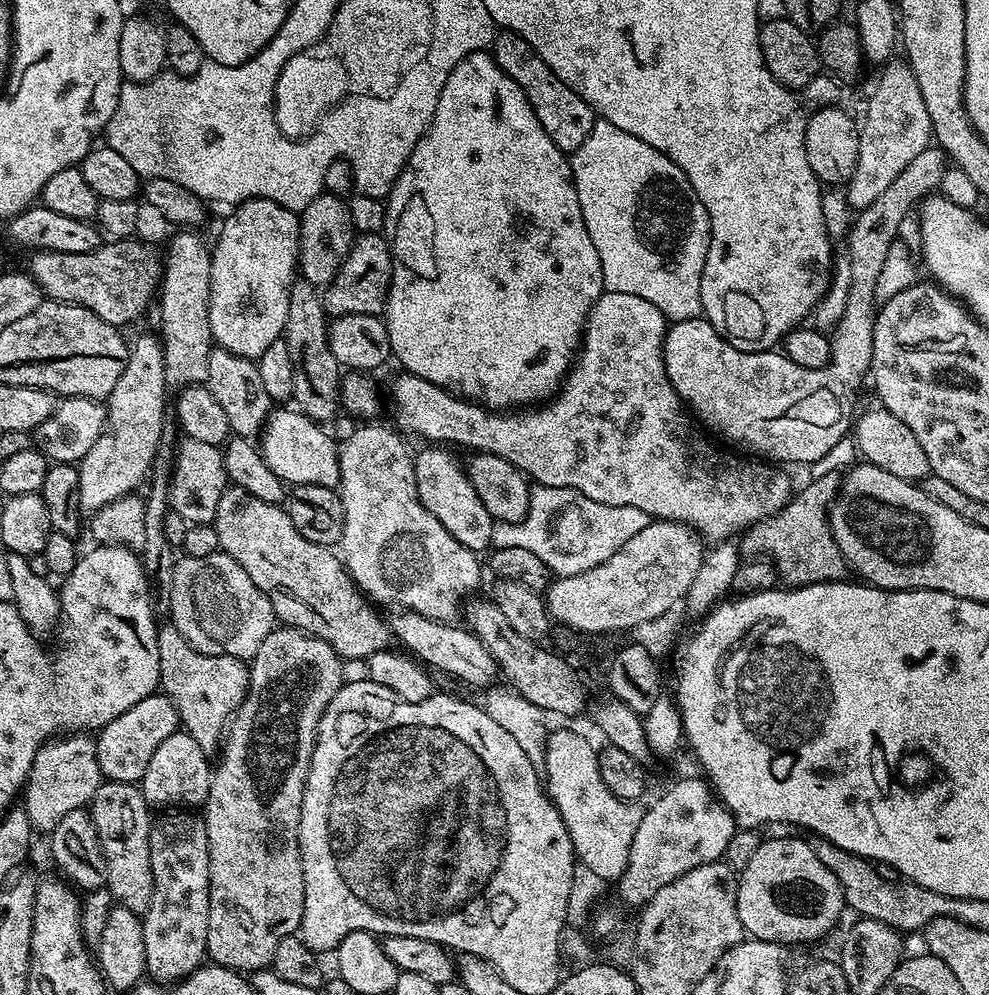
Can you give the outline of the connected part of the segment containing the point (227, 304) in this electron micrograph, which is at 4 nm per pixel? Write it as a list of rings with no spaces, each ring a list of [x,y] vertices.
[[[243,200],[229,212],[232,213],[225,218],[216,236],[216,245],[213,243],[210,248],[210,330],[219,347],[230,350],[230,354],[257,361],[270,347],[270,342],[281,339],[284,334],[290,286],[298,279],[300,217],[295,212],[274,210],[270,200]]]

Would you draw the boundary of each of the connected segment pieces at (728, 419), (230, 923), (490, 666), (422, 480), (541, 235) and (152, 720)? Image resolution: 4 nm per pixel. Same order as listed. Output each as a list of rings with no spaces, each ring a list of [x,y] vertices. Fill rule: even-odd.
[[[866,206],[855,215],[847,234],[850,288],[841,320],[830,332],[832,357],[825,368],[798,366],[798,362],[790,362],[780,350],[738,350],[738,346],[730,346],[730,342],[700,316],[667,325],[664,333],[666,374],[694,416],[696,411],[695,419],[701,425],[704,423],[709,433],[717,432],[725,445],[737,444],[745,448],[740,449],[745,453],[753,452],[748,454],[768,462],[811,466],[824,457],[831,457],[844,435],[847,432],[849,435],[860,379],[863,376],[865,379],[872,367],[878,273],[893,244],[891,237],[884,236],[885,225],[876,224],[876,220],[878,214],[874,206]]]
[[[277,626],[271,634],[258,646],[252,655],[248,670],[248,693],[244,701],[233,712],[231,720],[226,725],[226,735],[219,749],[220,761],[215,761],[212,768],[212,781],[208,791],[208,802],[203,805],[202,815],[206,826],[206,838],[210,842],[210,918],[208,919],[207,959],[213,964],[220,964],[223,968],[235,968],[241,974],[251,974],[267,969],[274,958],[274,949],[282,938],[293,935],[299,929],[304,913],[304,879],[302,878],[302,862],[300,861],[300,819],[302,818],[302,798],[306,790],[306,782],[310,774],[310,762],[316,745],[318,726],[322,722],[322,714],[326,706],[338,694],[340,685],[345,683],[343,678],[342,658],[329,646],[325,640],[303,632],[301,628]]]
[[[396,610],[391,614],[393,616],[390,616],[390,627],[393,637],[399,643],[401,640],[409,648],[407,651],[423,665],[429,666],[437,673],[445,672],[464,684],[473,684],[480,690],[487,690],[497,683],[498,669],[490,650],[486,650],[486,646],[482,646],[480,639],[467,627],[459,628],[456,622],[431,620],[417,612]]]
[[[424,446],[420,453],[415,453],[414,478],[418,498],[422,506],[426,506],[426,510],[430,510],[430,514],[434,514],[434,518],[438,518],[438,522],[442,522],[442,526],[462,542],[462,546],[477,554],[487,553],[493,547],[494,521],[486,506],[482,506],[482,498],[478,498],[478,490],[474,490],[461,461],[459,464],[447,451],[451,452],[444,446]]]
[[[487,51],[462,58],[462,62],[450,70],[430,126],[414,146],[406,166],[388,191],[382,235],[392,252],[392,280],[388,284],[388,301],[382,319],[390,334],[392,356],[400,359],[404,367],[401,369],[407,375],[426,378],[426,382],[434,382],[434,386],[493,410],[519,410],[547,401],[560,391],[564,377],[578,355],[590,310],[601,292],[605,291],[602,262],[598,262],[598,250],[594,250],[594,242],[582,218],[582,206],[578,206],[569,157],[553,142],[550,134],[542,130],[542,122],[538,122],[518,82],[507,76]]]
[[[153,694],[142,698],[135,706],[130,706],[126,714],[118,714],[114,722],[99,729],[95,737],[96,753],[100,775],[105,781],[117,780],[127,784],[136,784],[146,774],[146,766],[150,766],[150,758],[154,758],[154,750],[170,738],[181,727],[180,715],[169,696]]]

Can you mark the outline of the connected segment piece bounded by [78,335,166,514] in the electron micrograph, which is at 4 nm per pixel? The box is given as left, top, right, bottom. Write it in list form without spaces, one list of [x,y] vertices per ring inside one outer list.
[[[155,335],[140,336],[131,341],[128,350],[128,361],[122,370],[122,378],[114,385],[114,390],[106,398],[106,423],[104,432],[90,446],[90,450],[78,462],[78,498],[80,511],[91,514],[102,510],[110,502],[135,493],[140,483],[152,471],[152,463],[156,461],[156,451],[160,449],[164,438],[166,421],[164,421],[164,346]]]

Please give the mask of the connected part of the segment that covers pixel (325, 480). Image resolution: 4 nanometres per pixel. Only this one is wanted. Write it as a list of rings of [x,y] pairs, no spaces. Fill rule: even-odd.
[[[280,406],[269,412],[268,420],[263,426],[262,435],[258,440],[258,447],[270,470],[278,474],[278,478],[283,480],[285,485],[295,486],[298,484],[313,484],[314,486],[326,486],[335,489],[340,482],[340,450],[337,441],[332,441],[332,436],[328,432],[323,432],[321,425],[317,421],[304,415],[303,412],[292,406]]]

